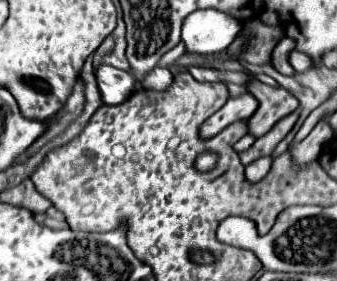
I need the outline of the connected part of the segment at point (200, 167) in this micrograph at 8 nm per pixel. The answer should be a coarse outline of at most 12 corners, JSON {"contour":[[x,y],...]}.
{"contour":[[216,152],[198,154],[194,168],[198,172],[210,172],[216,168]]}

